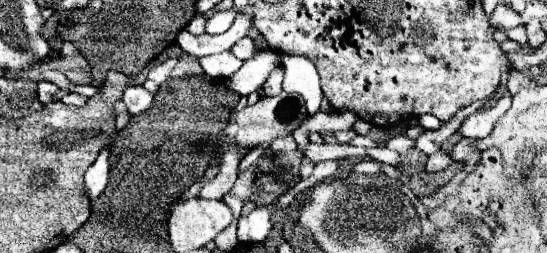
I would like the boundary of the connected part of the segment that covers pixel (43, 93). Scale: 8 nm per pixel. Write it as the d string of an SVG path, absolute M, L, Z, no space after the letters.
M39 82L37 87L38 99L42 104L54 101L58 88L52 82Z

